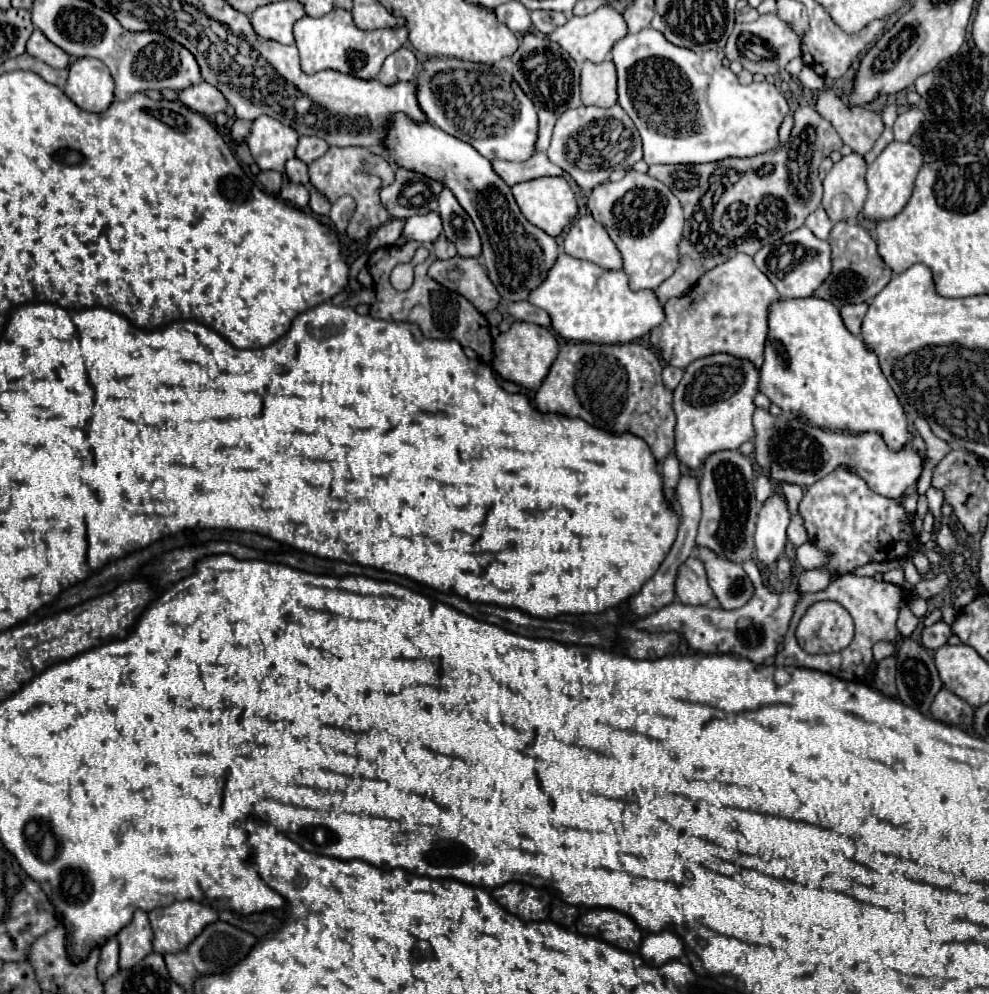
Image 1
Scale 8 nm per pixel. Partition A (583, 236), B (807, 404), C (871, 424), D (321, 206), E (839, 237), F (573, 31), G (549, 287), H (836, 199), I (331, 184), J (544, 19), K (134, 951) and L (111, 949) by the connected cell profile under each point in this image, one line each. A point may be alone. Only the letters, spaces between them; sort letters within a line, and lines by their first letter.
A
B C
D
E
F
G
H
I
J
K
L

